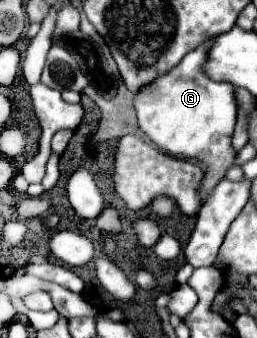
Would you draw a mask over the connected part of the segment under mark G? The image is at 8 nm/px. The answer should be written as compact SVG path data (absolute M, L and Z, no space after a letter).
M209 41L201 43L197 49L187 53L179 65L171 71L159 75L153 83L141 87L133 95L133 107L137 111L141 133L147 141L157 145L163 153L171 157L193 157L209 165L208 172L214 171L214 178L202 180L199 194L202 205L217 183L225 177L233 165L231 137L237 121L235 113L235 87L229 83L217 83L203 75L203 61Z

